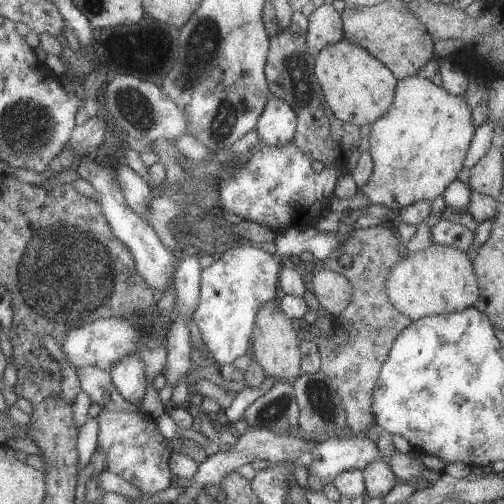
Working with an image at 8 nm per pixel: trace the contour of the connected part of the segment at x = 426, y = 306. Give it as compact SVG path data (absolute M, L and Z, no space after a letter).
M438 243L427 250L409 253L389 270L385 280L385 292L389 303L411 321L474 307L479 297L475 272L467 253Z

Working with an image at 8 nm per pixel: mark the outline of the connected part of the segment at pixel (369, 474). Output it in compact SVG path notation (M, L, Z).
M373 458L363 468L364 493L371 499L386 496L398 482L383 458Z

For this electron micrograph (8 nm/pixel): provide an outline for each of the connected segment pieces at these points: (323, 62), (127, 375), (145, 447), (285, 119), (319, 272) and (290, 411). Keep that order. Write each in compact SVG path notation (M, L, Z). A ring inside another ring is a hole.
M342 39L319 50L313 60L316 82L319 82L325 103L335 119L360 128L366 124L370 126L387 113L398 80L381 62L371 57L367 50Z
M133 352L133 354L127 354L123 360L115 362L115 365L111 366L108 371L122 398L135 406L141 405L147 386L144 367L140 356L137 352Z
M102 409L97 414L97 446L105 456L105 469L123 478L145 495L153 495L170 487L171 472L168 461L173 449L169 440L159 434L156 420L139 412L109 412Z
M269 94L254 130L260 145L285 146L296 130L295 112L287 102Z
M320 266L315 268L312 274L313 276L307 280L307 285L319 306L329 317L340 314L341 310L347 308L351 298L351 284L343 276L335 274L333 270Z
M275 383L265 394L255 398L243 412L247 428L262 427L277 434L298 429L298 406L290 383Z

